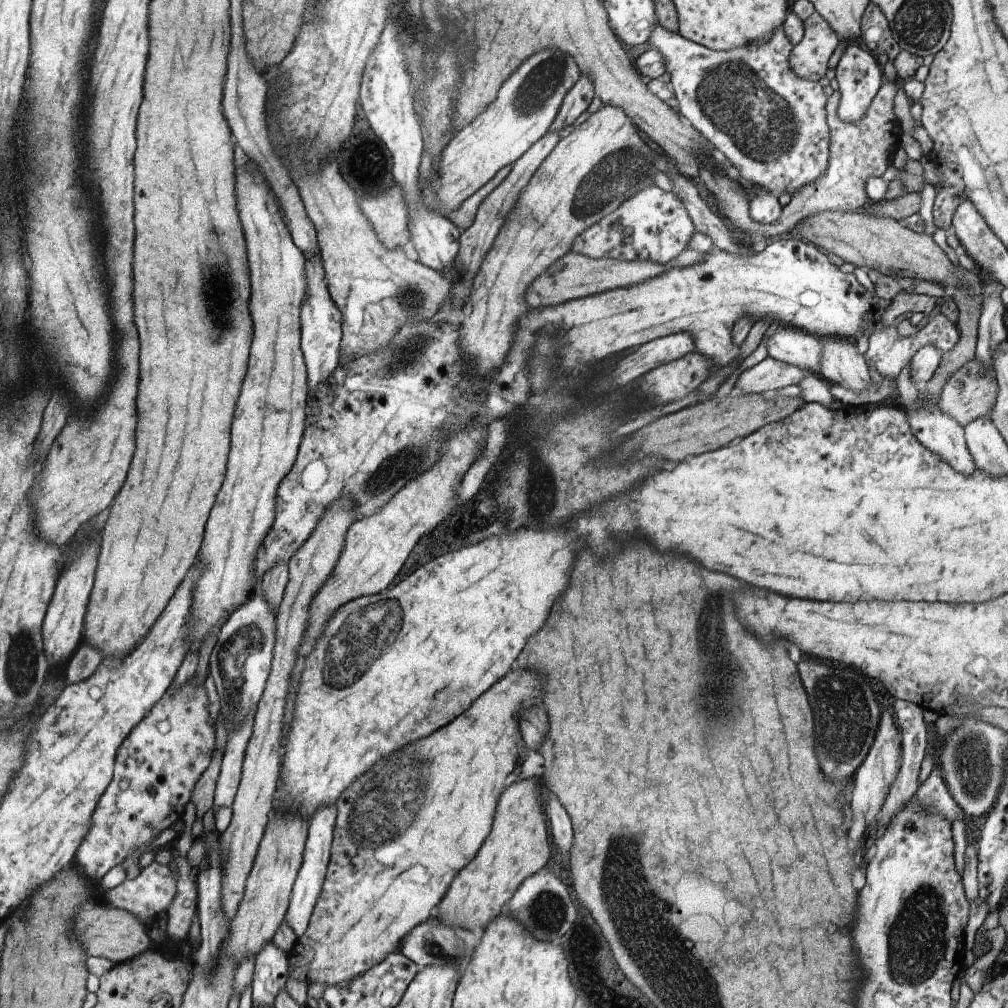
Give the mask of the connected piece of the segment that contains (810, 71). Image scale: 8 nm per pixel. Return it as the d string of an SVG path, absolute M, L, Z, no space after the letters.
M818 12L803 22L804 38L793 46L790 67L798 77L819 81L829 70L828 63L841 43L840 36Z

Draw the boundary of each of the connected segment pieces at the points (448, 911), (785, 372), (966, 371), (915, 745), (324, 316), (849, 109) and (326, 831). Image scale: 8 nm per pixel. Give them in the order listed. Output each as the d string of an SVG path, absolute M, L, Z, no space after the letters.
M532 780L514 782L506 788L506 794L497 804L497 811L490 835L477 853L473 863L468 864L454 878L452 886L441 901L437 920L442 925L479 933L493 923L516 895L527 879L544 869L550 844L546 832L546 820L536 796L536 784Z
M768 355L753 368L742 372L735 387L746 393L780 392L790 385L798 385L810 373L812 372Z
M974 356L946 380L936 404L942 412L952 416L962 427L966 427L975 419L991 413L998 394L999 385L993 368L983 367L983 363Z
M896 699L894 702L896 720L900 726L901 762L898 775L889 789L884 805L880 810L880 826L889 826L892 818L913 798L920 786L919 775L922 769L927 750L927 723L924 719L924 711L916 704Z
M306 255L306 275L308 276L308 294L301 307L301 348L304 350L306 365L309 366L310 397L320 384L333 376L340 365L342 314L330 297L325 280L325 269L320 255Z
M856 42L851 45L848 44L846 47L846 52L844 52L839 65L835 68L835 78L838 80L840 85L838 88L841 93L837 118L844 123L858 123L864 118L870 104L872 104L881 85L886 80L878 58Z
M334 805L319 809L310 820L309 841L306 844L305 863L302 864L298 881L294 884L292 900L285 915L287 926L295 933L295 936L302 937L309 929L310 920L313 917L314 908L321 897L322 888L328 875L329 860L332 856L333 835L336 830L337 809Z

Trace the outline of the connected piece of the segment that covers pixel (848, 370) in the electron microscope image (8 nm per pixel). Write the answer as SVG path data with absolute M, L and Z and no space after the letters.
M822 337L821 370L818 375L830 384L861 392L871 384L869 366L858 353L856 341L838 337Z

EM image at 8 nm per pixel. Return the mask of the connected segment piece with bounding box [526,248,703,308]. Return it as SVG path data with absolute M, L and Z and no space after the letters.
M686 248L685 252L666 265L648 260L626 261L622 258L621 260L612 258L592 260L582 254L570 252L562 260L558 260L558 264L554 264L554 268L550 268L550 272L544 272L534 282L534 288L530 288L530 292L526 292L526 300L532 308L546 308L550 304L560 304L560 302L568 302L568 300L582 298L582 296L592 296L592 294L606 292L606 290L633 286L654 279L656 276L664 275L671 269L694 267L694 264L702 262L703 254L690 250L690 248Z

